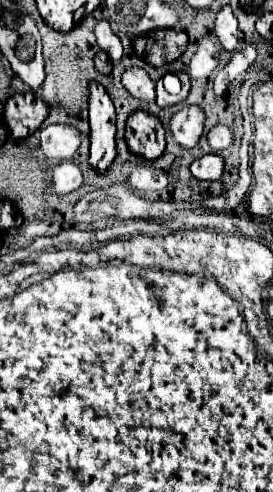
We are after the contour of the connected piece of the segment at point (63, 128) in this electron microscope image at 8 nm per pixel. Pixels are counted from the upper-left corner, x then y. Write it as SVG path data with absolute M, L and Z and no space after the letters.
M52 124L40 132L40 150L46 158L54 160L72 160L80 146L78 130L66 124Z

